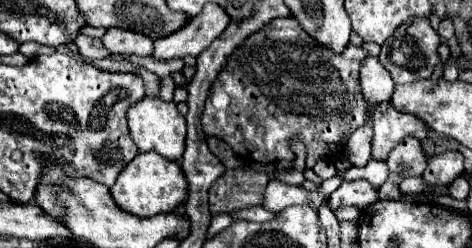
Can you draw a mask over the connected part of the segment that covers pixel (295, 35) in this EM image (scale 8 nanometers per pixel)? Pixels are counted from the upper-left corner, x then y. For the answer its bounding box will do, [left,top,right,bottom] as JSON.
[202,18,428,168]

